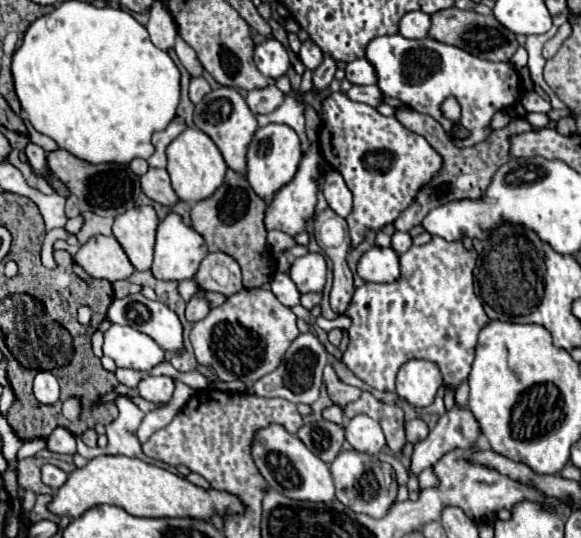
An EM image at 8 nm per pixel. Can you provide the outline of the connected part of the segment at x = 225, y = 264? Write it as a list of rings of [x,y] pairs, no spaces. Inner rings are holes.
[[[223,252],[207,254],[201,260],[199,270],[193,276],[193,282],[199,288],[205,288],[209,292],[219,292],[225,296],[233,296],[243,290],[241,270],[239,270],[237,262]]]

